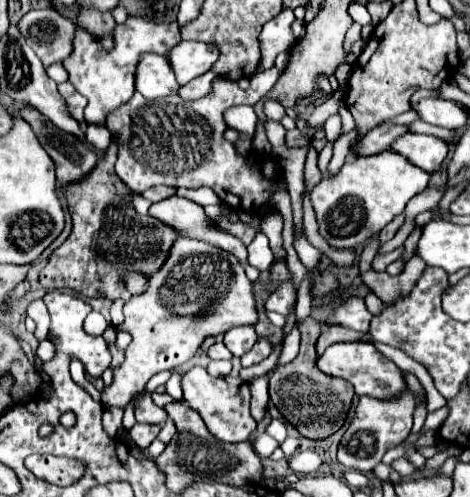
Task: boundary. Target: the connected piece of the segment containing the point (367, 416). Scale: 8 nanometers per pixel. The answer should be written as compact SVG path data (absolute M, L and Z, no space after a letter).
M406 391L400 399L394 399L394 401L378 401L372 397L360 397L354 419L350 421L350 427L346 429L338 445L338 461L348 469L356 469L362 473L372 471L382 461L382 455L388 449L392 449L394 445L398 445L410 435L412 413L416 405L418 405L418 399L410 391Z

